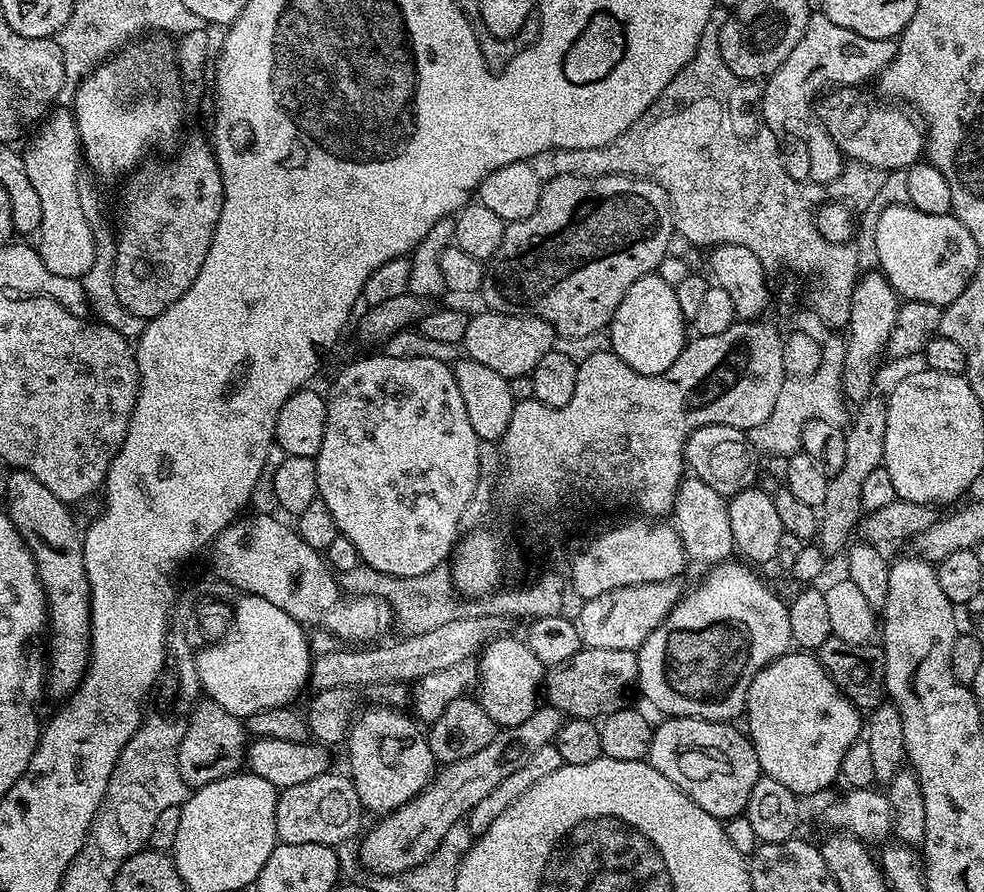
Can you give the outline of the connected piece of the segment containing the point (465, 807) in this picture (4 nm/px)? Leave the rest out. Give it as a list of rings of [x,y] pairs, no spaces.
[[[538,706],[526,722],[519,726],[510,726],[509,728],[500,728],[493,740],[485,746],[484,749],[478,750],[478,754],[470,754],[470,758],[462,758],[453,764],[443,765],[432,777],[432,781],[424,787],[419,796],[415,796],[411,802],[402,805],[397,812],[390,812],[379,817],[380,820],[368,833],[363,833],[359,841],[360,858],[359,863],[365,868],[369,868],[369,873],[377,876],[398,875],[410,868],[418,867],[420,863],[426,862],[435,851],[438,850],[442,838],[446,837],[446,832],[455,824],[461,823],[467,817],[469,810],[478,806],[498,782],[503,782],[509,774],[514,774],[514,770],[530,762],[530,758],[539,748],[555,741],[558,730],[563,726],[566,717],[563,712],[551,706]]]

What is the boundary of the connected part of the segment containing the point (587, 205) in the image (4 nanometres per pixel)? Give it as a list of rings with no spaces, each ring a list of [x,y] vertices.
[[[553,175],[551,179],[552,181],[549,184],[547,181],[541,187],[538,210],[534,210],[534,214],[530,214],[530,218],[511,221],[505,227],[502,246],[498,246],[498,250],[486,264],[484,281],[479,291],[479,295],[481,297],[484,296],[483,307],[493,312],[501,312],[511,316],[517,315],[519,310],[521,313],[529,316],[542,318],[546,322],[550,322],[550,326],[556,331],[557,337],[582,336],[603,332],[611,325],[622,298],[626,298],[626,290],[630,290],[630,286],[634,286],[634,282],[653,275],[658,265],[662,262],[662,258],[669,255],[670,248],[668,248],[668,243],[671,242],[672,236],[674,237],[674,221],[672,210],[668,203],[668,195],[664,193],[662,186],[658,186],[653,180],[646,180],[639,176],[607,175],[586,178],[585,176]]]

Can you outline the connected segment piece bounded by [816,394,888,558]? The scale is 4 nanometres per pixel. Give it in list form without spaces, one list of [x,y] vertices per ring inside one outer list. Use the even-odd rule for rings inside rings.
[[[874,394],[861,401],[857,408],[844,435],[846,445],[843,469],[831,475],[826,488],[826,498],[818,509],[819,532],[816,538],[819,548],[828,558],[839,553],[841,555],[845,551],[849,543],[849,533],[857,529],[864,512],[861,506],[862,484],[866,482],[871,471],[883,465],[884,460],[887,401]]]

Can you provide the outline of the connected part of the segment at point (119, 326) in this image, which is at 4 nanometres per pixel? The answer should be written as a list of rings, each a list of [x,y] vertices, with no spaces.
[[[79,165],[77,170],[77,193],[80,202],[84,204],[86,221],[90,224],[93,241],[95,242],[94,262],[92,262],[90,270],[81,277],[83,290],[86,291],[89,311],[99,323],[105,324],[108,328],[115,330],[116,333],[122,334],[127,340],[134,340],[144,332],[147,321],[141,319],[140,316],[130,314],[130,312],[118,302],[118,294],[117,291],[114,290],[113,272],[113,262],[116,257],[116,234],[113,228],[111,230],[102,212],[98,186],[100,186],[100,184],[93,170],[89,168],[88,165]]]

